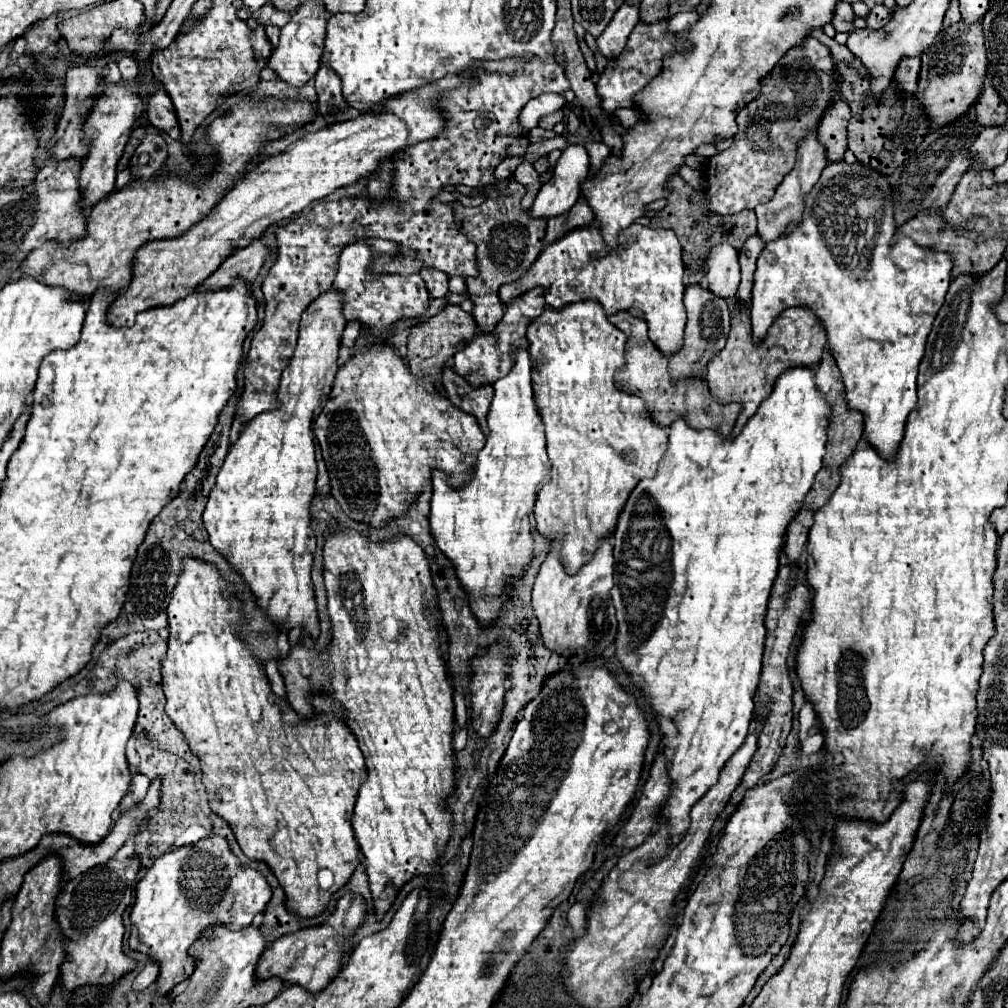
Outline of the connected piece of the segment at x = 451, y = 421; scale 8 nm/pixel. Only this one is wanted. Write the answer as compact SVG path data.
M379 345L379 347L367 347L363 349L359 355L355 355L353 359L349 359L339 371L337 371L337 377L335 377L335 385L331 389L331 395L321 411L321 415L317 417L315 421L315 437L321 445L321 451L323 451L323 459L325 459L325 465L327 465L327 471L329 471L329 479L331 479L331 495L337 499L337 503L343 507L343 511L347 513L349 519L353 521L359 521L359 523L365 523L369 525L371 529L383 529L391 519L397 519L397 517L403 517L411 503L417 501L417 497L425 491L425 483L431 483L431 471L433 469L439 469L447 475L449 479L449 485L453 485L455 489L461 489L463 485L467 485L473 477L473 465L475 465L475 459L477 459L477 453L481 451L481 445L485 445L485 435L483 431L479 429L477 421L473 419L473 415L467 415L463 411L459 411L457 407L453 407L453 403L447 399L445 393L437 391L429 381L417 381L411 373L409 373L409 367L403 363L403 359L397 355L397 351L391 347L391 345Z

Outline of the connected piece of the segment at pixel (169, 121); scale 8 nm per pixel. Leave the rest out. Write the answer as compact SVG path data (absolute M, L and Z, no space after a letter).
M159 89L147 105L147 119L153 127L165 131L171 139L179 139L179 123L173 109L173 103L165 89Z

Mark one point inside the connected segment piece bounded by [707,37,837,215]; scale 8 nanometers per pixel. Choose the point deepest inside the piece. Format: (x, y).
(794, 97)

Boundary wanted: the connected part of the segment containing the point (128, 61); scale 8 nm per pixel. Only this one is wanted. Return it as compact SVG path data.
M123 55L123 59L119 59L117 65L119 65L119 71L121 71L121 81L123 83L133 81L137 77L137 73L139 73L139 65L131 55Z

